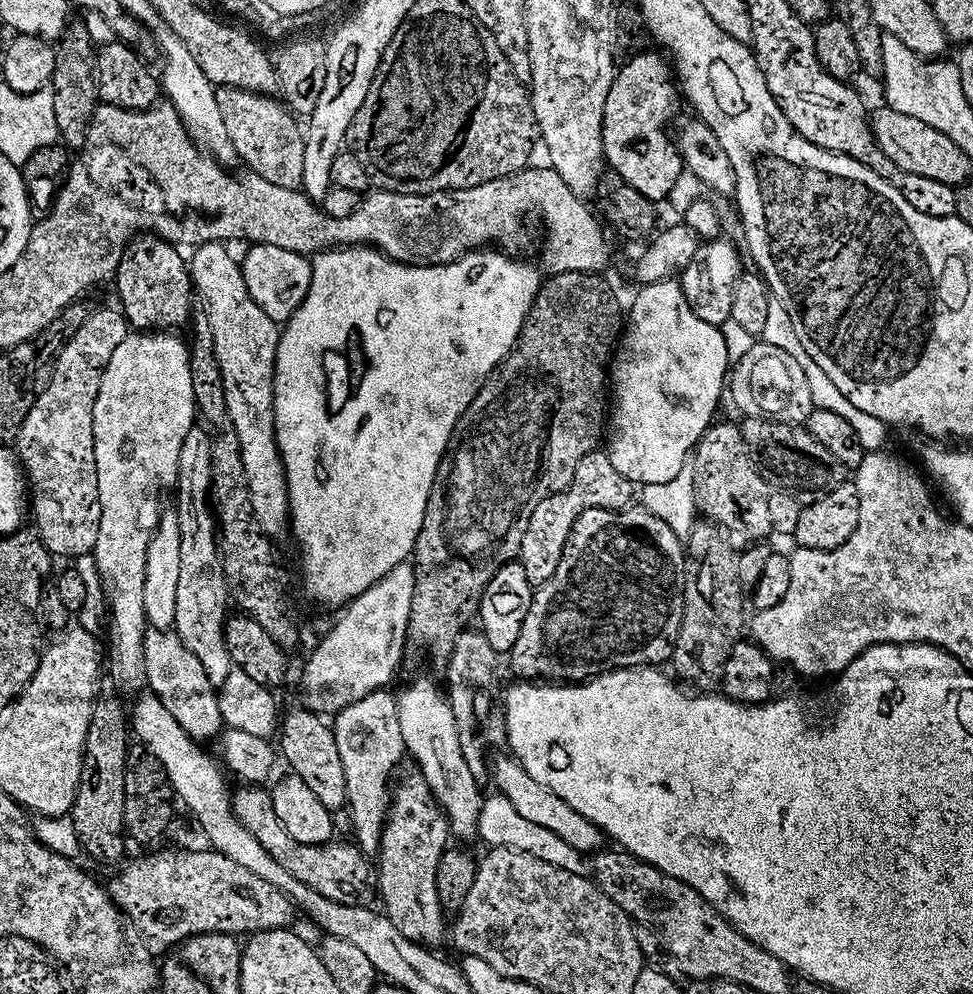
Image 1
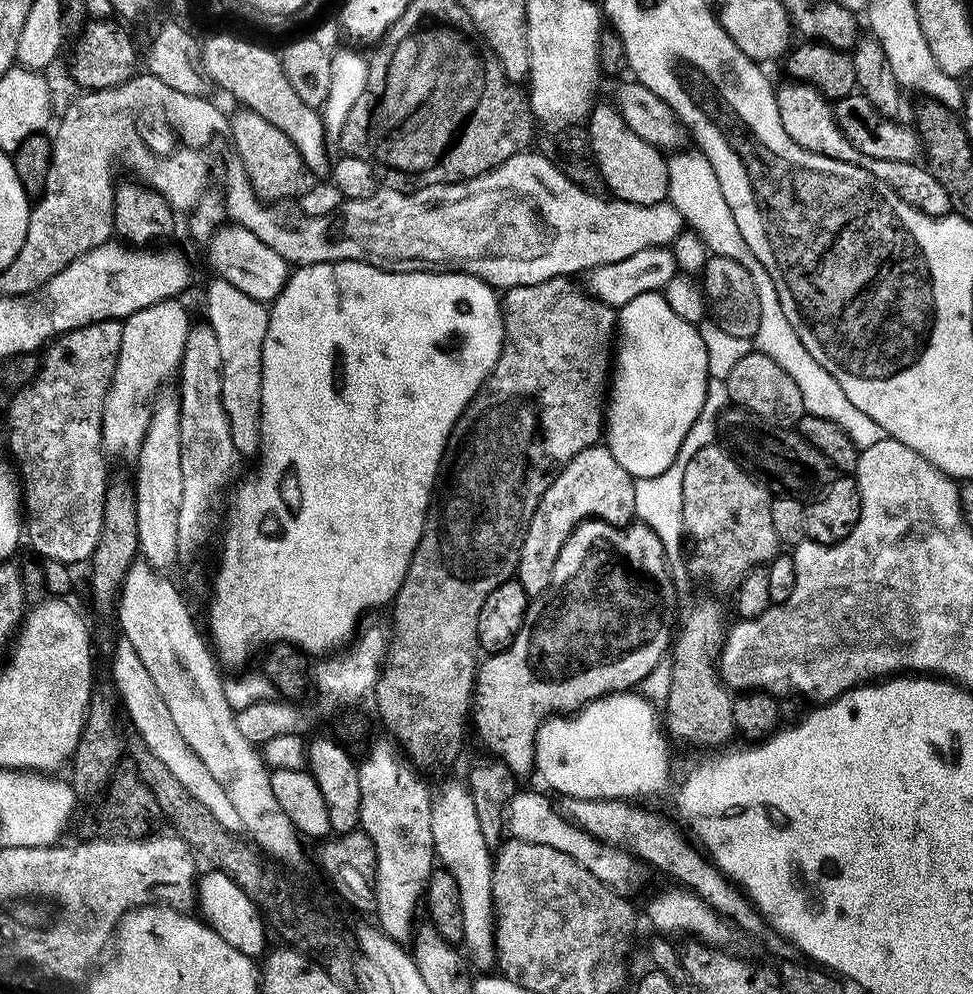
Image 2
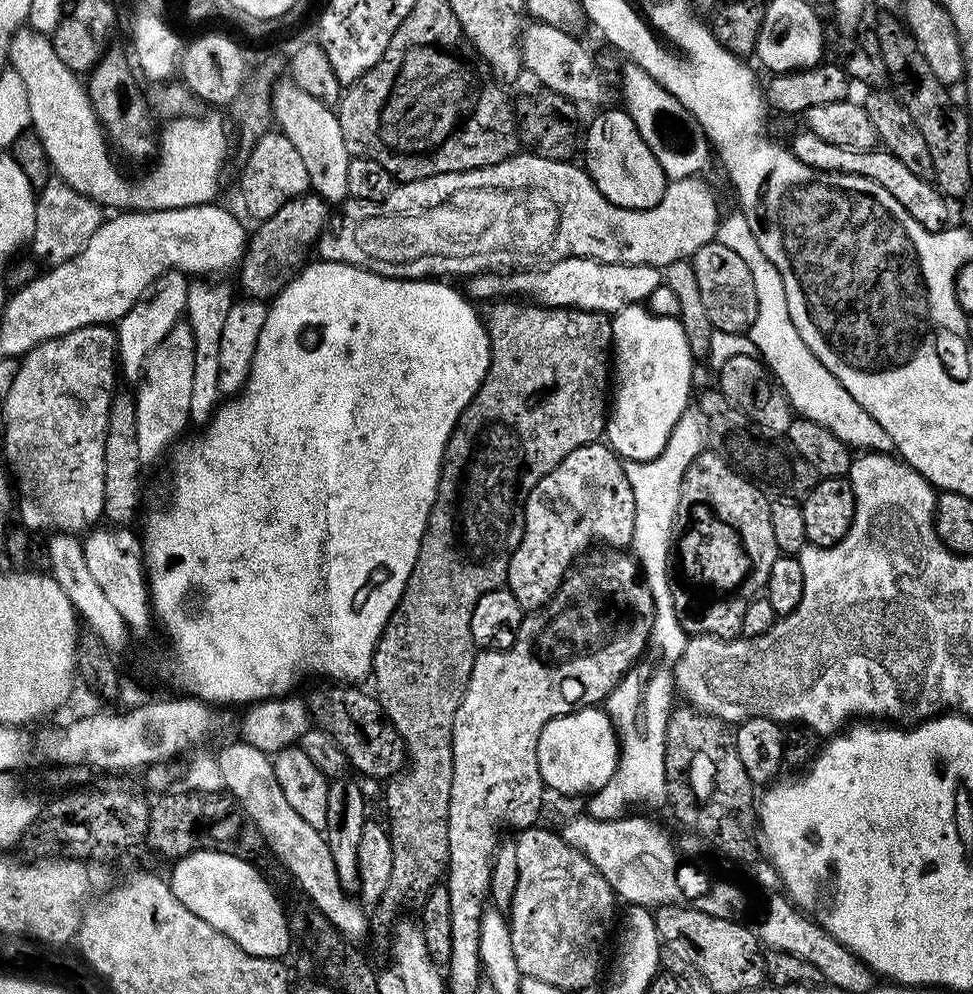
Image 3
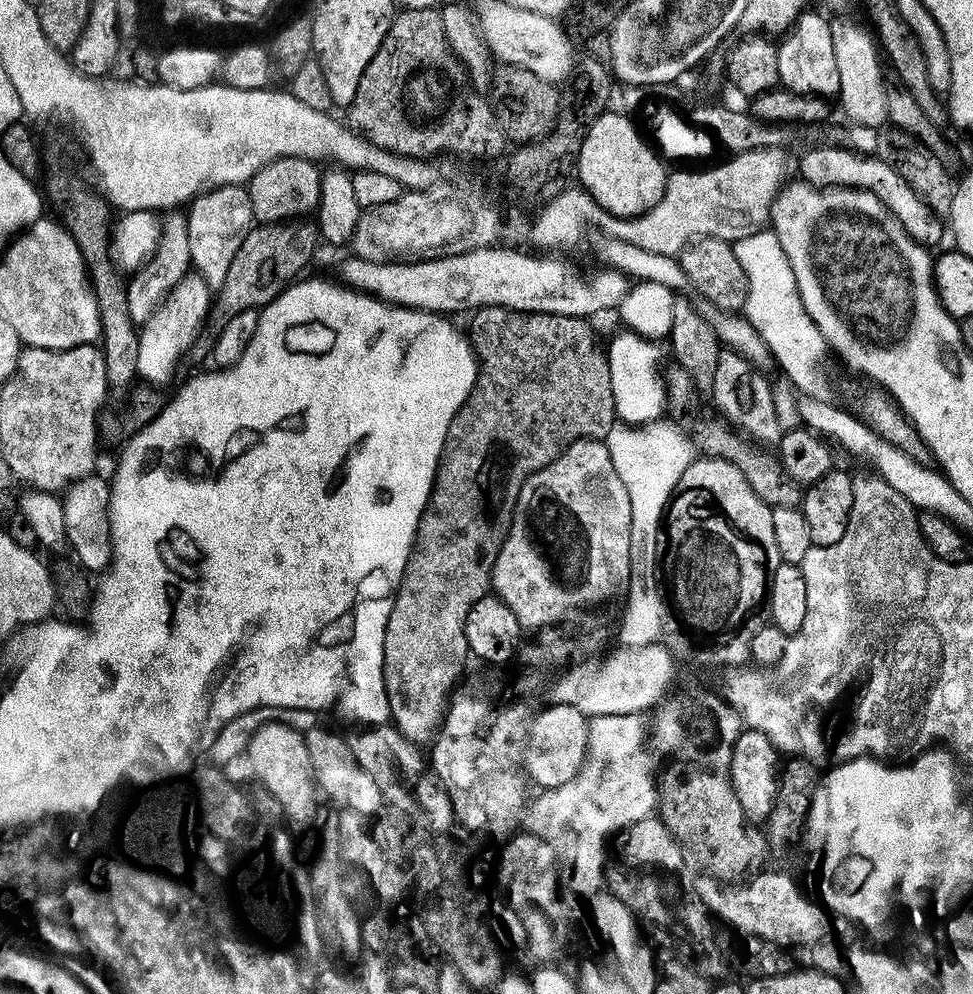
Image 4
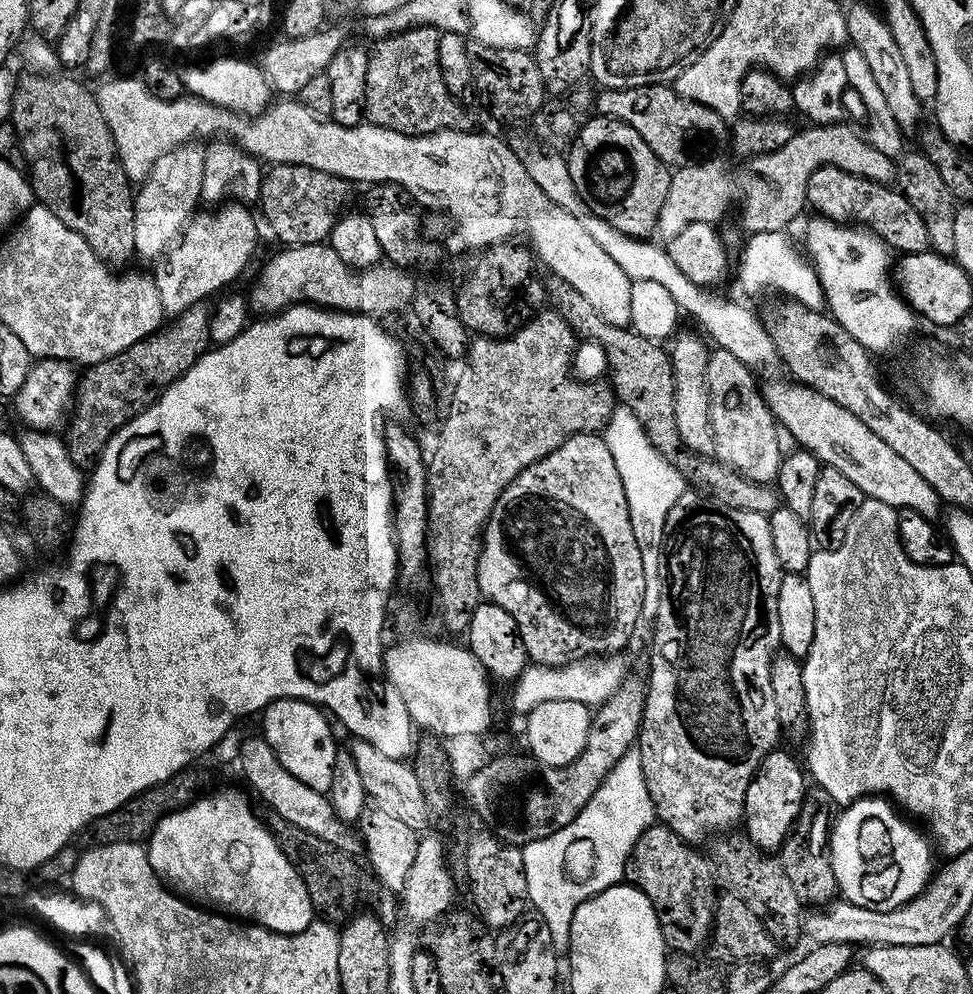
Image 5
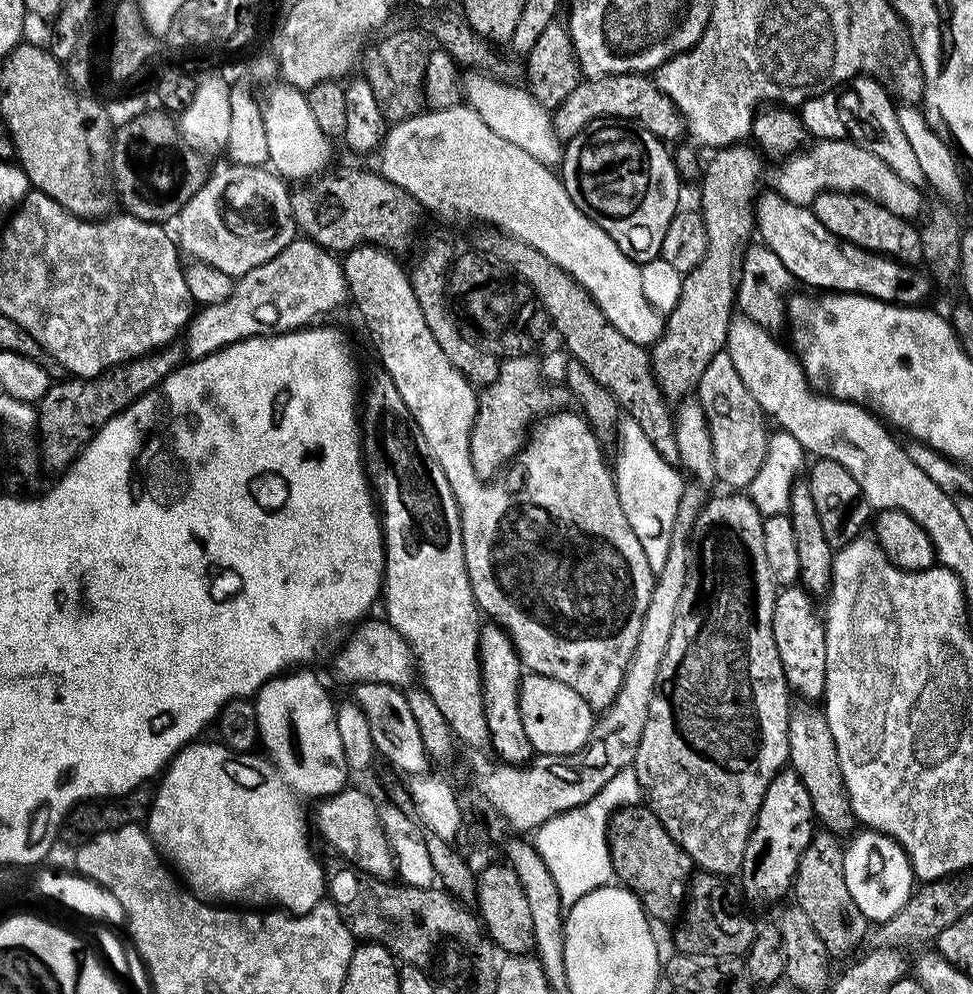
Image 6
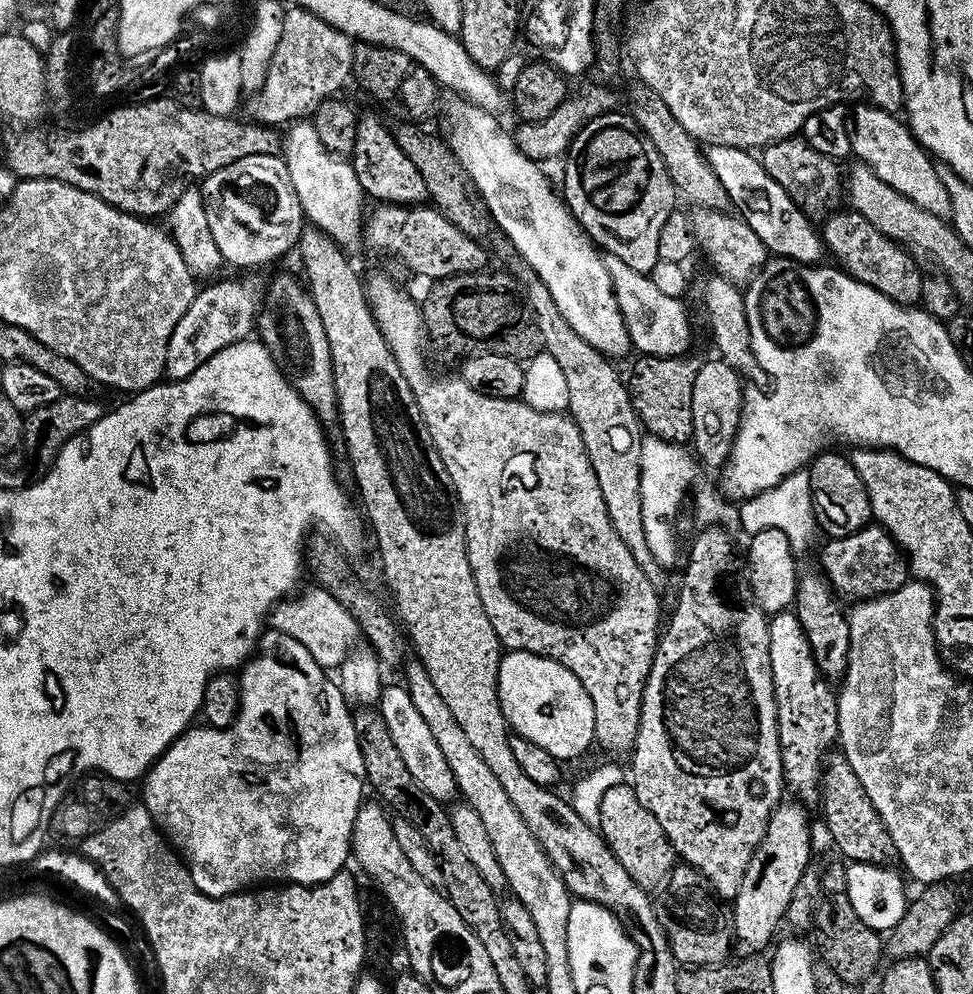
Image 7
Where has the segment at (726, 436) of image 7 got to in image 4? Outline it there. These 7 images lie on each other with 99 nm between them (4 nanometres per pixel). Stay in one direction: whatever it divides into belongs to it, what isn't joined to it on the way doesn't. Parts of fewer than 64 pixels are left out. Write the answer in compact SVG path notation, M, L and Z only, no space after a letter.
M724 350L718 358L718 367L714 369L714 382L710 389L712 400L716 403L715 411L723 416L733 428L739 430L752 442L764 442L760 440L779 441L782 433L778 428L777 415L774 414L774 401L771 397L771 383L769 378L763 376L761 369L753 364L747 357L739 352Z

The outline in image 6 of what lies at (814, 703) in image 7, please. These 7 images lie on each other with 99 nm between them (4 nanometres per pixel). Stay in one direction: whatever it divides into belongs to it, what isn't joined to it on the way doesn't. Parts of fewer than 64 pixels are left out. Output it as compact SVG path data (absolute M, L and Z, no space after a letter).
M799 583L781 587L774 602L774 646L778 646L789 689L804 702L819 701L826 686L826 630L821 609L816 609L815 603L812 593Z

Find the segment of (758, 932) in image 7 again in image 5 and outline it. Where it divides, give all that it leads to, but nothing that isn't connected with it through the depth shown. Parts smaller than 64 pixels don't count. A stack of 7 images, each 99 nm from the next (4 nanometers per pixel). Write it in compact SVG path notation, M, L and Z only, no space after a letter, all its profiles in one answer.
M775 748L763 759L747 787L744 799L742 824L744 834L756 848L761 851L776 852L782 847L785 839L793 831L794 823L808 789L808 780L803 765L783 748Z

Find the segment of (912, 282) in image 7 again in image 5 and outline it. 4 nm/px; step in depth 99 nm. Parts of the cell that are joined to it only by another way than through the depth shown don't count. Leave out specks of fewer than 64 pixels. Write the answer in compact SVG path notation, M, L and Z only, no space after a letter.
M822 166L814 170L814 174L810 174L806 198L815 215L835 220L837 224L849 223L868 228L897 253L929 251L926 222L923 221L922 214L914 210L903 193L895 187L879 184L858 174L850 174L846 170L838 170L834 166Z

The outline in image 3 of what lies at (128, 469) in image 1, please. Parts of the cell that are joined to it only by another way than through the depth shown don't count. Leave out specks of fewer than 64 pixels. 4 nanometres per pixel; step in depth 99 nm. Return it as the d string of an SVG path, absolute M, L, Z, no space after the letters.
M164 272L150 289L150 294L137 300L133 308L128 311L115 325L116 347L118 349L118 368L124 376L132 382L139 381L148 355L155 350L158 342L170 334L172 327L181 323L188 307L188 286L190 280L182 272Z

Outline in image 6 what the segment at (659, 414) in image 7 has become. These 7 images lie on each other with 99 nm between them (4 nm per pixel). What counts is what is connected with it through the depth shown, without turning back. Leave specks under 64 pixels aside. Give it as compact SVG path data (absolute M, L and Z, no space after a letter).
M741 142L729 144L727 148L717 148L711 155L703 165L698 180L698 211L706 222L706 254L702 254L702 262L698 262L694 270L683 273L678 302L674 310L667 313L663 334L650 348L652 373L660 393L669 402L680 402L691 397L706 366L710 366L710 358L725 351L730 322L737 307L738 265L741 263L742 249L754 236L754 201L758 195L756 183L765 163L761 153L751 143Z

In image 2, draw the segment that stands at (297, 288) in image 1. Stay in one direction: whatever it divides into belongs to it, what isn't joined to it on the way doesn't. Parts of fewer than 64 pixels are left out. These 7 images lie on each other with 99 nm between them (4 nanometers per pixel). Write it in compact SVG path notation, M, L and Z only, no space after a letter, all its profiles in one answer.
M229 223L217 228L212 241L208 243L207 258L209 266L216 271L213 273L219 279L230 282L230 286L238 286L242 294L250 294L250 298L261 302L275 300L286 286L290 275L290 265L241 224Z

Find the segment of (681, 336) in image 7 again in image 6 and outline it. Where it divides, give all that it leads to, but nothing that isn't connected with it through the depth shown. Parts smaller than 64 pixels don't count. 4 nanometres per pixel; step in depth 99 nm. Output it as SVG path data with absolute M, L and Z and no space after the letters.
M458 103L453 108L421 110L417 116L395 121L384 133L384 142L378 149L379 156L380 175L411 194L421 209L428 211L429 208L444 220L485 220L485 225L534 246L534 250L542 250L550 262L562 266L562 270L579 282L600 307L602 314L606 314L614 330L626 334L630 342L651 346L663 334L665 317L648 301L642 286L640 265L626 258L626 254L618 250L614 238L610 238L610 234L606 234L606 230L602 230L585 212L580 212L578 206L574 206L570 194L566 194L563 179L551 167L494 134L467 103Z

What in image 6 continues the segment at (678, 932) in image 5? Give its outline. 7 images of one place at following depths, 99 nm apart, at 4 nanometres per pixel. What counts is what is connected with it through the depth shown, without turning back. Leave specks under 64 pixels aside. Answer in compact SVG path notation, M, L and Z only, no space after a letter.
M633 806L615 812L608 823L608 849L615 879L636 895L649 917L675 921L682 911L694 865L651 808Z

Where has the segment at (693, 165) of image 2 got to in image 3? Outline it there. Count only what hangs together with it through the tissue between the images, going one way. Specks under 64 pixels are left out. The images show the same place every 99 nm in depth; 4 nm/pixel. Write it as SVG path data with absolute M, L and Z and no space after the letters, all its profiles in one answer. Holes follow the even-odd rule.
M628 62L623 65L623 84L625 104L623 104L623 107L634 122L638 134L646 142L646 146L650 146L654 158L658 158L658 166L662 166L662 170L669 181L691 180L704 174L700 172L704 172L708 168L710 145L703 135L695 134L696 136L690 137L685 144L671 144L664 137L664 127L668 124L668 116L683 117L685 115L685 110L681 104L657 80L650 78L650 74L646 74L646 70L642 70L637 64ZM739 214L725 215L718 225L718 243L730 246L734 254L739 254L754 278L754 290L758 290L758 318L754 318L754 326L748 329L746 335L756 347L759 359L767 364L769 372L786 394L793 413L810 422L818 422L818 426L826 426L826 430L838 434L838 438L842 438L842 442L849 444L849 447L891 453L893 447L890 434L886 434L886 430L878 426L872 415L862 410L862 406L858 406L850 394L846 394L842 382L838 382L838 378L834 378L834 374L830 374L830 370L826 370L826 366L814 358L810 346L802 342L794 322L790 322L782 274L778 274L770 258L762 254L762 246L758 246L754 230L750 230L746 218Z

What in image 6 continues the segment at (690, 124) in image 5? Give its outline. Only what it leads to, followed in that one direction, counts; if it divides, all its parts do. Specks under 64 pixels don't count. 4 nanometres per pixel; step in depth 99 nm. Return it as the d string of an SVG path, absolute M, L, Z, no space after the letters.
M627 72L617 76L593 76L581 79L578 86L567 89L560 103L551 113L553 128L564 142L572 140L587 124L595 120L615 118L640 124L659 140L671 142L686 132L684 117L670 102L670 98L656 85L655 79L638 72Z

